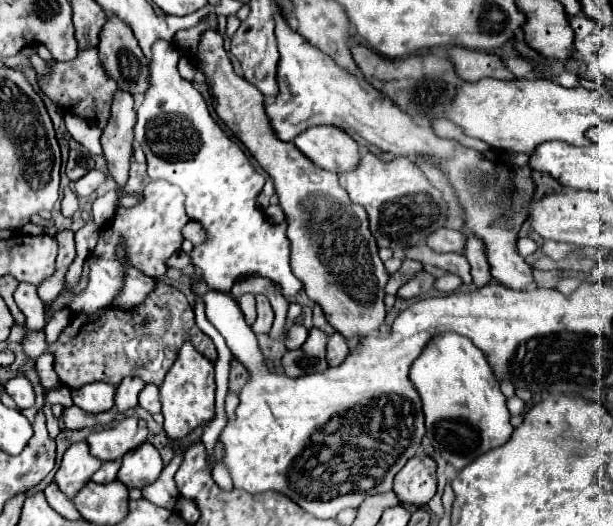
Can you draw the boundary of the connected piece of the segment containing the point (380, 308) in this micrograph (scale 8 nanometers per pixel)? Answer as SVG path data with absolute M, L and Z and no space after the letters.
M205 31L205 35L201 35L199 65L205 69L207 83L215 95L219 119L251 151L255 161L275 183L281 209L289 223L291 269L295 277L303 281L307 297L321 305L327 321L345 339L359 341L377 333L387 315L383 287L389 275L377 255L377 243L369 231L365 209L349 201L347 191L337 181L337 173L317 167L293 143L275 139L265 115L263 93L235 73L223 49L223 37L217 31Z

